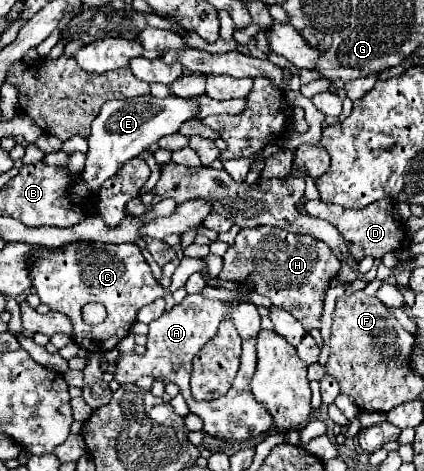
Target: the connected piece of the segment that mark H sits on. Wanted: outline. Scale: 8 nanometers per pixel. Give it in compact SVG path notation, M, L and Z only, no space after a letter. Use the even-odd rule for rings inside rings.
M257 226L243 228L235 244L223 256L223 268L219 278L233 282L253 282L255 292L267 296L275 306L281 306L293 314L305 330L319 328L319 316L323 310L321 296L329 288L329 280L337 276L341 262L335 258L327 244L311 238L287 232L275 226ZM281 246L281 252L275 254L273 248Z

